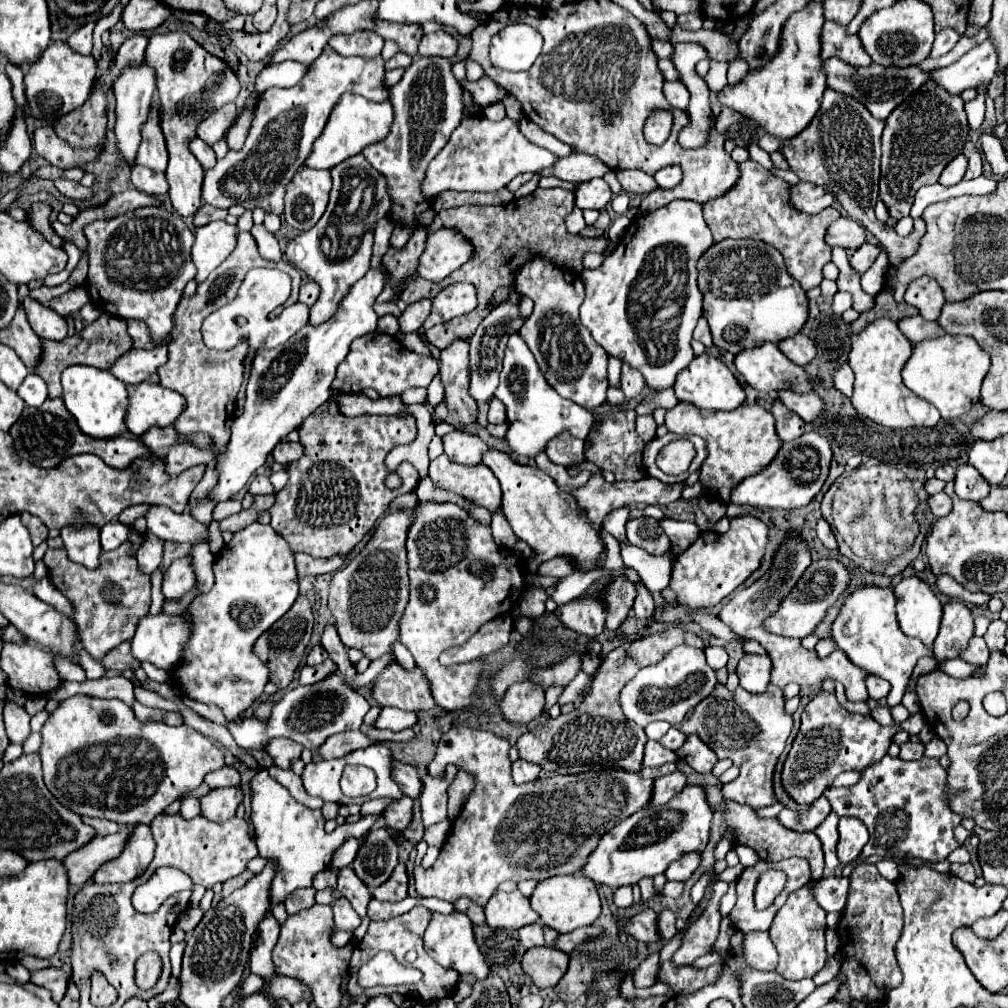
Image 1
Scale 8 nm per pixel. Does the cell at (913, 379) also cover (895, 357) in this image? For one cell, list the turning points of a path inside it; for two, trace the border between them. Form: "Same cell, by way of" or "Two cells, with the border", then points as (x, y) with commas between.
Two cells, with the border (913, 346), (912, 356), (908, 359), (901, 372), (904, 385), (919, 398), (934, 405), (940, 412), (941, 419)

